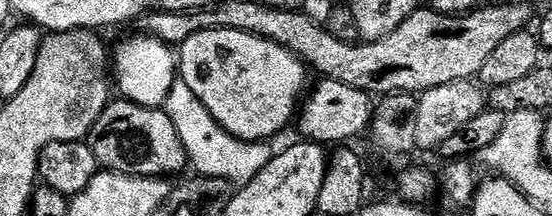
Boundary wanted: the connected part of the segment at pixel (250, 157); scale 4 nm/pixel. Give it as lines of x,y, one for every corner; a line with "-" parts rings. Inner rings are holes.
176,81
168,94
165,110
177,129
177,137
181,137
181,145
185,147
188,164
196,167
202,177
217,177
225,179
232,185
242,185
253,181
265,165
269,165
273,154
272,144
267,141
250,143
228,133
221,124
214,119
205,105
182,81

